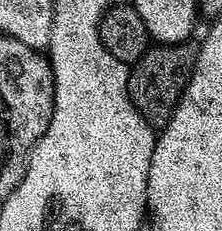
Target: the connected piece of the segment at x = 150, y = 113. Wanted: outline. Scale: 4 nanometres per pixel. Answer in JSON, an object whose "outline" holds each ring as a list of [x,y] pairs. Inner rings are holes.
{"outline":[[[189,42],[163,43],[151,46],[137,63],[130,67],[130,76],[126,91],[130,95],[132,105],[144,117],[150,127],[161,129],[166,126],[176,109],[182,90],[190,80],[194,68],[195,48]]]}

